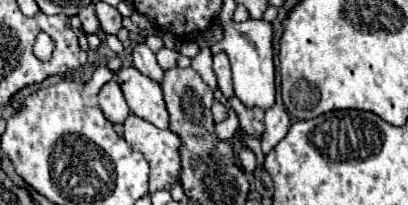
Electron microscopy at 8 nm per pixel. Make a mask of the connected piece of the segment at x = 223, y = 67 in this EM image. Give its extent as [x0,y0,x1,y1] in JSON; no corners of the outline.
[214,54,234,98]

